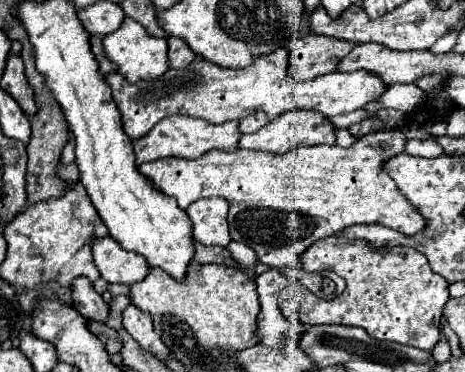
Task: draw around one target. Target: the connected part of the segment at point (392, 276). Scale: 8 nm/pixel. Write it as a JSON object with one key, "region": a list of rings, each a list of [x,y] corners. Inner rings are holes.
{"region":[[[326,237],[316,241],[300,257],[300,267],[312,267],[310,271],[334,271],[344,277],[346,289],[332,301],[310,303],[312,297],[300,295],[280,301],[280,311],[290,321],[304,325],[354,325],[366,329],[374,339],[396,341],[402,345],[430,351],[440,341],[440,317],[448,295],[448,281],[434,273],[428,259],[412,247],[374,247],[366,239]]]}

